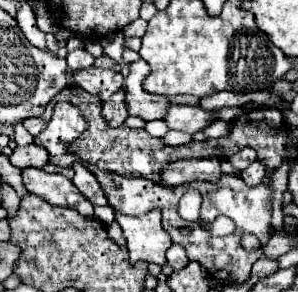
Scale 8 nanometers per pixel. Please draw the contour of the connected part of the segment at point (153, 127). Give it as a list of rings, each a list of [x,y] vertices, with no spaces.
[[[152,120],[152,122],[146,122],[146,132],[148,132],[150,136],[162,138],[162,136],[168,132],[168,126],[166,126],[164,120]]]

